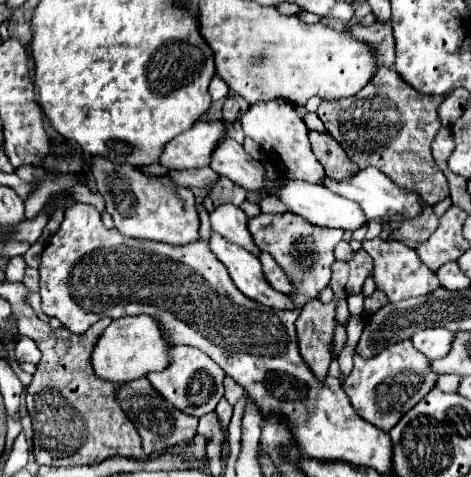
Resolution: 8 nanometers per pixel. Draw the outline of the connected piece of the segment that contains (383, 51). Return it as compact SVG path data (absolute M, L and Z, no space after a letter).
M373 23L373 25L351 25L351 33L361 41L371 41L369 45L375 49L379 67L393 67L395 63L395 39L391 23Z

